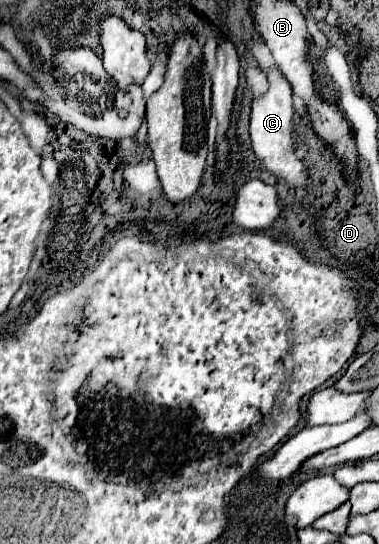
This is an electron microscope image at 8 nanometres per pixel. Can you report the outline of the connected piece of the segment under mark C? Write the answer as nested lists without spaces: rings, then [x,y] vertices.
[[[273,64],[265,70],[269,90],[251,100],[251,142],[253,142],[253,152],[261,156],[265,166],[279,178],[287,180],[293,188],[305,188],[307,186],[307,176],[305,176],[305,166],[303,162],[295,156],[293,150],[293,102],[291,102],[291,86],[289,82],[281,76],[279,68]]]

